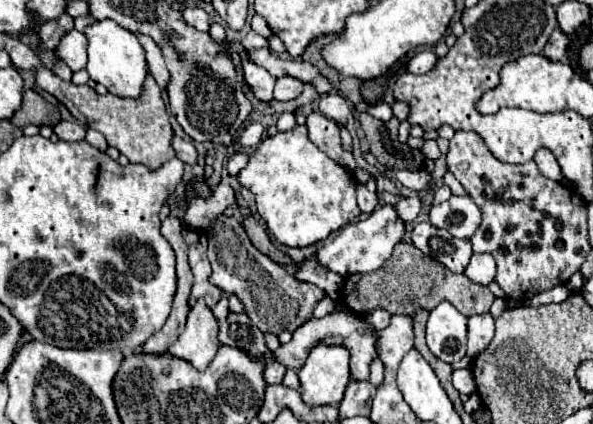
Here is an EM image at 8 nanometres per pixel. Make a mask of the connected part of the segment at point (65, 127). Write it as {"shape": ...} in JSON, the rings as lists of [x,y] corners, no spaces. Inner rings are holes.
{"shape":[[[61,121],[53,127],[55,135],[63,141],[83,141],[85,139],[85,127],[77,121]]]}

